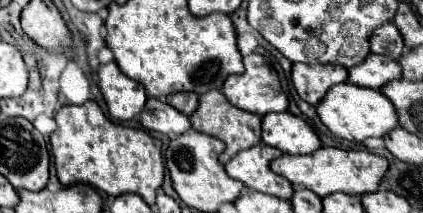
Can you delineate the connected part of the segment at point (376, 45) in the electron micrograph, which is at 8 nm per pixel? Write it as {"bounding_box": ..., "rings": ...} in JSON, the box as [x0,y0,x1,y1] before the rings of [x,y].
{"bounding_box":[369,24,403,60],"rings":[[[383,24],[373,30],[369,38],[369,46],[373,54],[383,54],[399,60],[403,50],[403,38],[399,36],[399,30],[393,24]]]}

